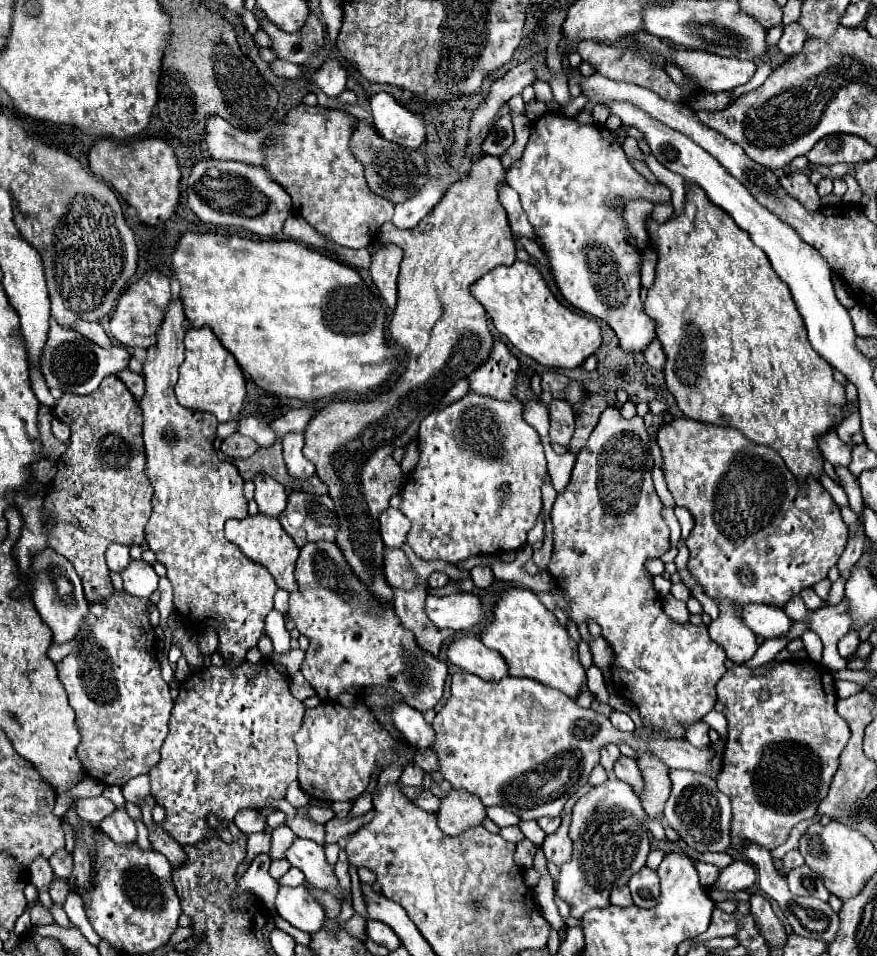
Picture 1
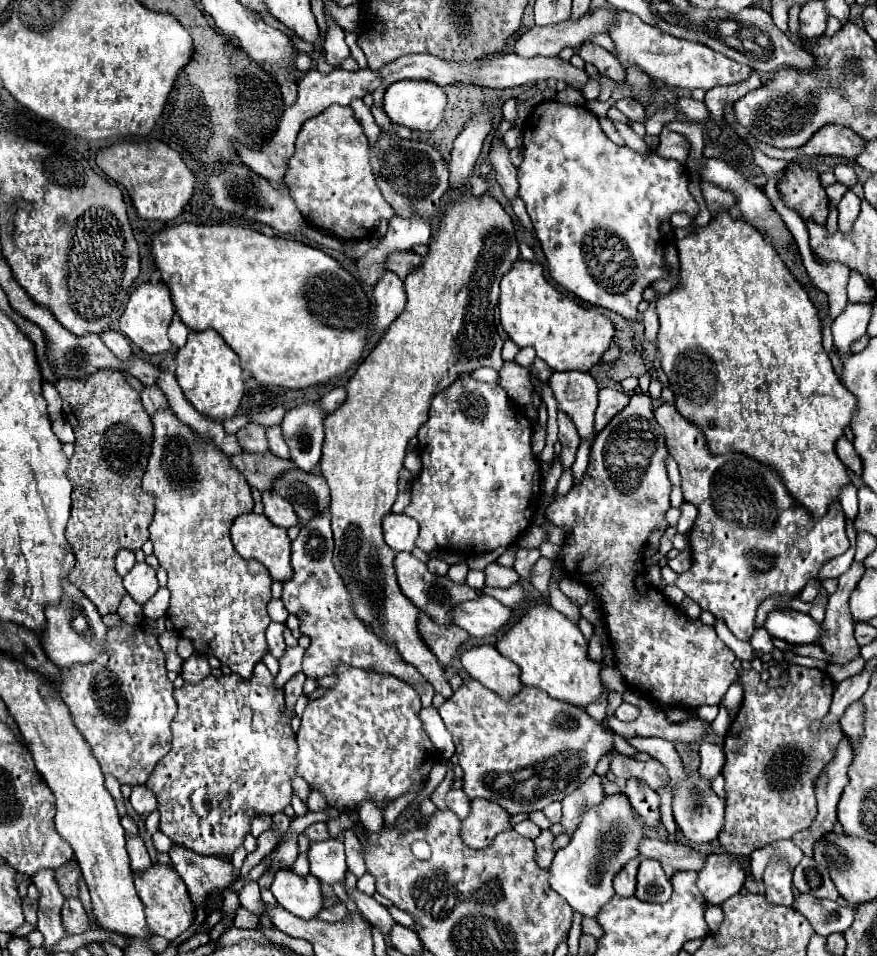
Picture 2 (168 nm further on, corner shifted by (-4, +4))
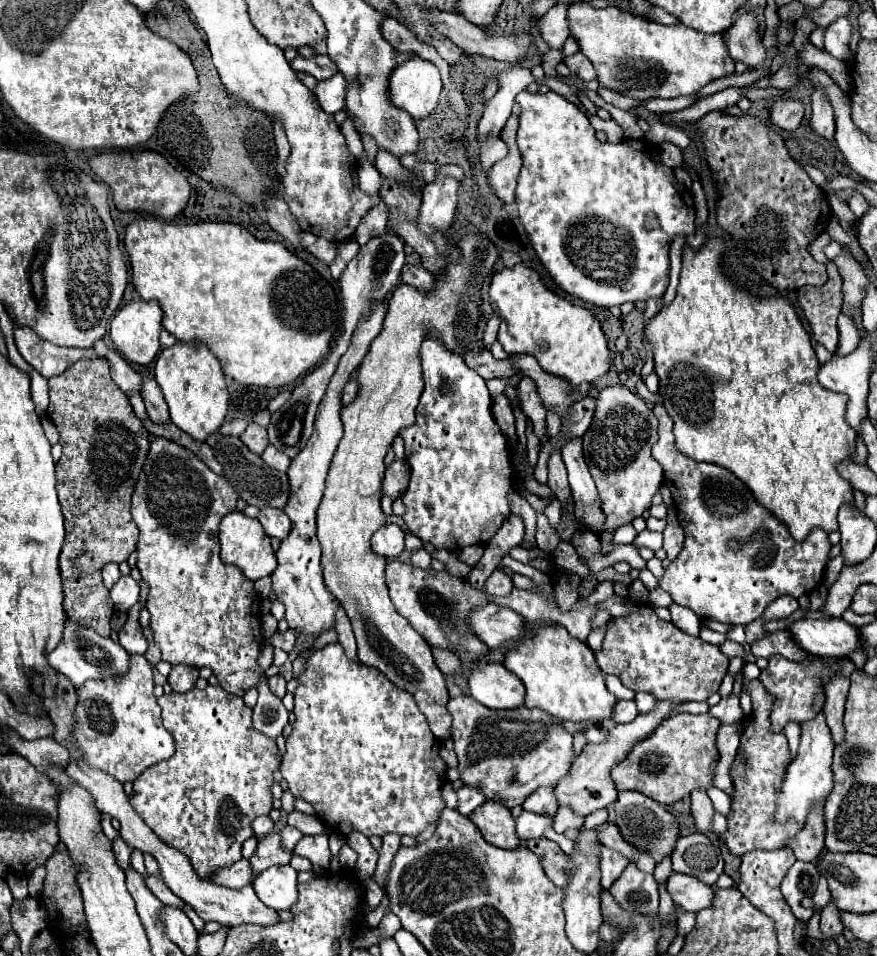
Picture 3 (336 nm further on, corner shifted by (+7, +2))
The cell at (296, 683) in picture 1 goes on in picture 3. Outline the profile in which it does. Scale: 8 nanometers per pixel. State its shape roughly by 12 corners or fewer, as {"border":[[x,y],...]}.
{"border":[[282,676],[268,678],[274,696],[284,698],[286,680]]}

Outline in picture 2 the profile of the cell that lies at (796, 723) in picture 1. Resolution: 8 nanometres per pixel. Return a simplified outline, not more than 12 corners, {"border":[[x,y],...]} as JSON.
{"border":[[791,664],[785,688],[741,670],[723,744],[733,856],[817,814],[845,734],[833,680]]}

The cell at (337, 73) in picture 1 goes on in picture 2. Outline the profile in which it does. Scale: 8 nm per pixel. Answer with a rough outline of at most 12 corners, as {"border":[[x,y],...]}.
{"border":[[327,14],[323,52],[327,64],[341,68],[351,56],[343,28]]}

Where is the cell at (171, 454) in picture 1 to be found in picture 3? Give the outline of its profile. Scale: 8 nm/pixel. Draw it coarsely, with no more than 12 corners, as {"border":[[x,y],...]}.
{"border":[[152,438],[132,494],[162,660],[264,674],[260,596],[220,560],[238,494]]}

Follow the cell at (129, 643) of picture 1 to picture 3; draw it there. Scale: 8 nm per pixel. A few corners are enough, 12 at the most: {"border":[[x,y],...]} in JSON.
{"border":[[152,666],[88,680],[76,704],[86,762],[132,782],[174,754]]}

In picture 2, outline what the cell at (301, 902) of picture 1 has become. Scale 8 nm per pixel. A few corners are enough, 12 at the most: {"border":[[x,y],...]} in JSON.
{"border":[[291,870],[271,892],[287,912],[313,920],[323,910],[321,882]]}

